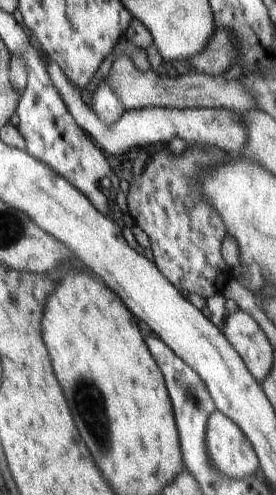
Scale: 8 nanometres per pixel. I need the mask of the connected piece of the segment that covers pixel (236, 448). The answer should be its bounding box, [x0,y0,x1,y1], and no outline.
[206,409,259,478]

